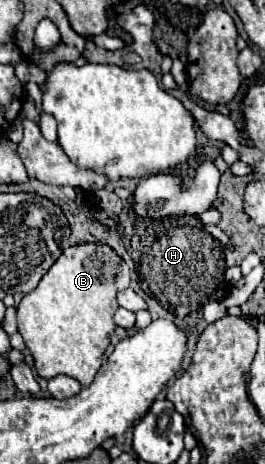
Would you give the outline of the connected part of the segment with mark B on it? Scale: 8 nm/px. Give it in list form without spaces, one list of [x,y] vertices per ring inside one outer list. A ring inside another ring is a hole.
[[[80,243],[62,251],[38,287],[26,293],[16,309],[18,331],[34,357],[34,367],[40,377],[70,375],[82,387],[92,383],[110,335],[116,329],[112,321],[118,309],[116,295],[126,287],[130,287],[128,265],[112,247],[104,243]]]

